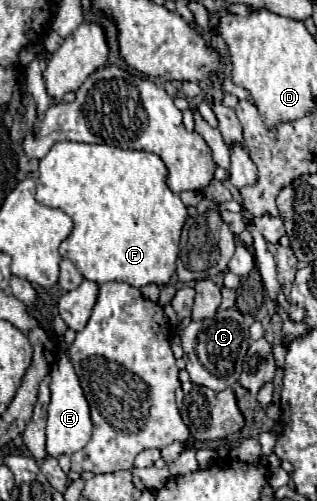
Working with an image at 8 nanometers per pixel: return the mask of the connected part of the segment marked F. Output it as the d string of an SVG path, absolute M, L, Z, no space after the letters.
M74 141L56 143L48 155L40 159L36 201L46 207L64 211L74 221L72 233L60 245L60 255L70 259L88 281L122 281L138 289L150 283L166 285L176 271L180 233L188 217L186 205L168 189L166 175L166 165L154 153Z

